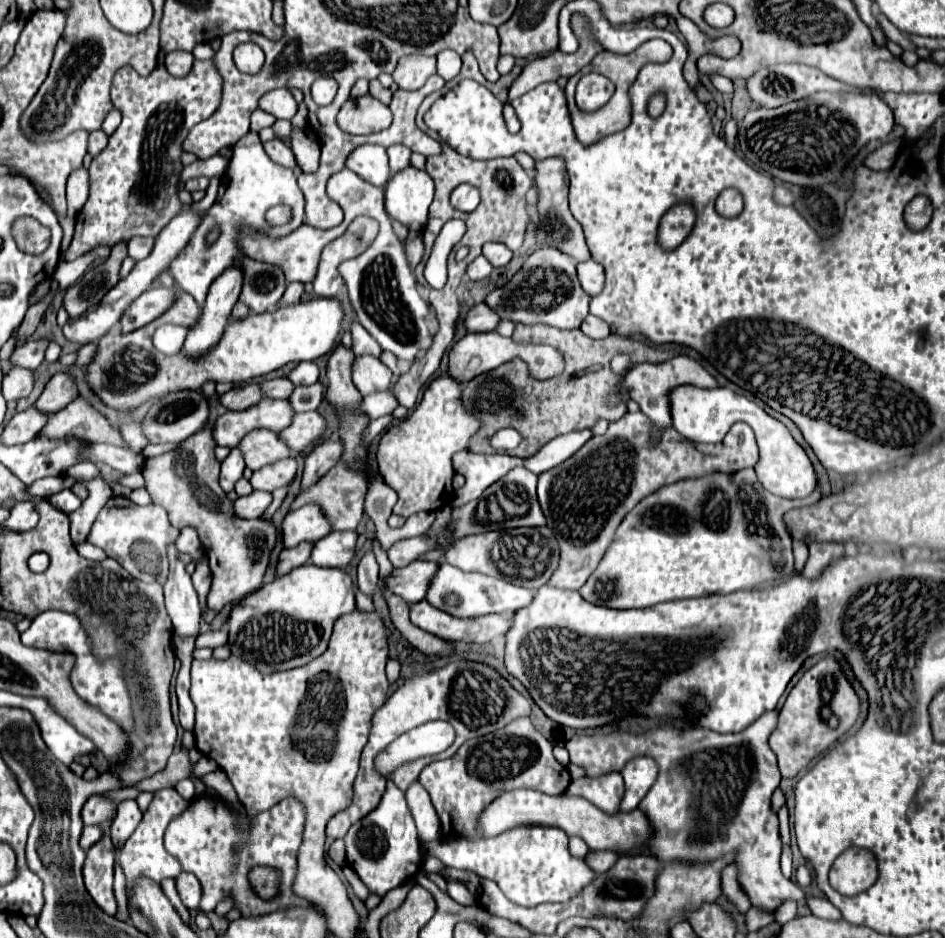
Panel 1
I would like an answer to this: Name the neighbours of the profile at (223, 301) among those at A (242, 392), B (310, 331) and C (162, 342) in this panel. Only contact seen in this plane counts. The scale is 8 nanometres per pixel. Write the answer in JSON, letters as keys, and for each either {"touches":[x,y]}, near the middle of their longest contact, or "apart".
{"A":"apart","B":{"touches":[210,348]},"C":{"touches":[184,340]}}

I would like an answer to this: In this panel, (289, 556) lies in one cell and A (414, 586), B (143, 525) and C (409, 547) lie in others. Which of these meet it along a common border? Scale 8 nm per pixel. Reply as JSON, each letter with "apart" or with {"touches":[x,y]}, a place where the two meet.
{"A":"apart","B":"apart","C":"apart"}

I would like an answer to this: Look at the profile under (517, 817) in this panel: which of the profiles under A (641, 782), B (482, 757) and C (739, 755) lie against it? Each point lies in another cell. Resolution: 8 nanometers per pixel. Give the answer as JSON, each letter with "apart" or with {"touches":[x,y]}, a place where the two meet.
{"A":{"touches":[627,811]},"B":{"touches":[507,791]},"C":{"touches":[648,824]}}

